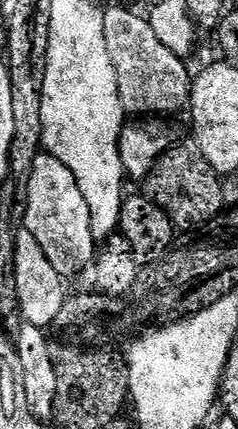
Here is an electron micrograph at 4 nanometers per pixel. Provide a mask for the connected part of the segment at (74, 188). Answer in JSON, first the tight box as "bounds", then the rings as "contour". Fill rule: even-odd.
{"bounds":[24,154,95,278],"contour":[[[40,154],[35,158],[34,170],[31,171],[30,186],[27,191],[27,214],[24,231],[35,234],[35,242],[43,246],[47,262],[63,278],[77,276],[95,260],[95,243],[91,232],[91,211],[88,210],[87,198],[75,182],[75,174],[59,162],[59,158]]]}

